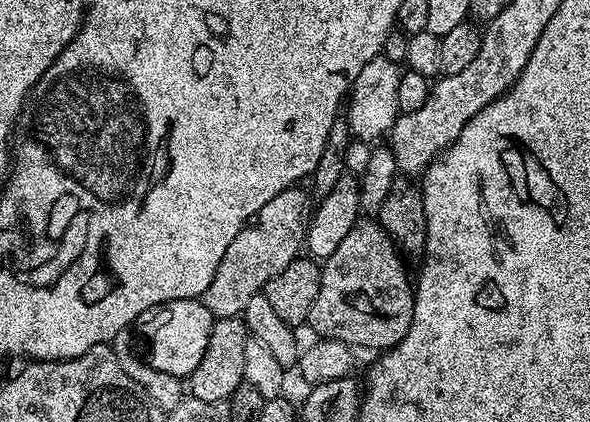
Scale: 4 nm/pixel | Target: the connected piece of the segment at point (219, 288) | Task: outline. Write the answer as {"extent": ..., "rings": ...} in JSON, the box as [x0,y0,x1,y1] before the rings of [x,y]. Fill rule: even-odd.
{"extent":[201,188,313,318],"rings":[[[292,188],[277,192],[269,204],[255,213],[253,221],[244,226],[233,244],[221,256],[217,272],[213,272],[213,284],[205,288],[201,300],[214,318],[238,318],[245,304],[262,291],[267,281],[273,280],[277,272],[285,272],[289,264],[300,257],[305,246],[307,227],[313,213],[313,202],[303,188]]]}

